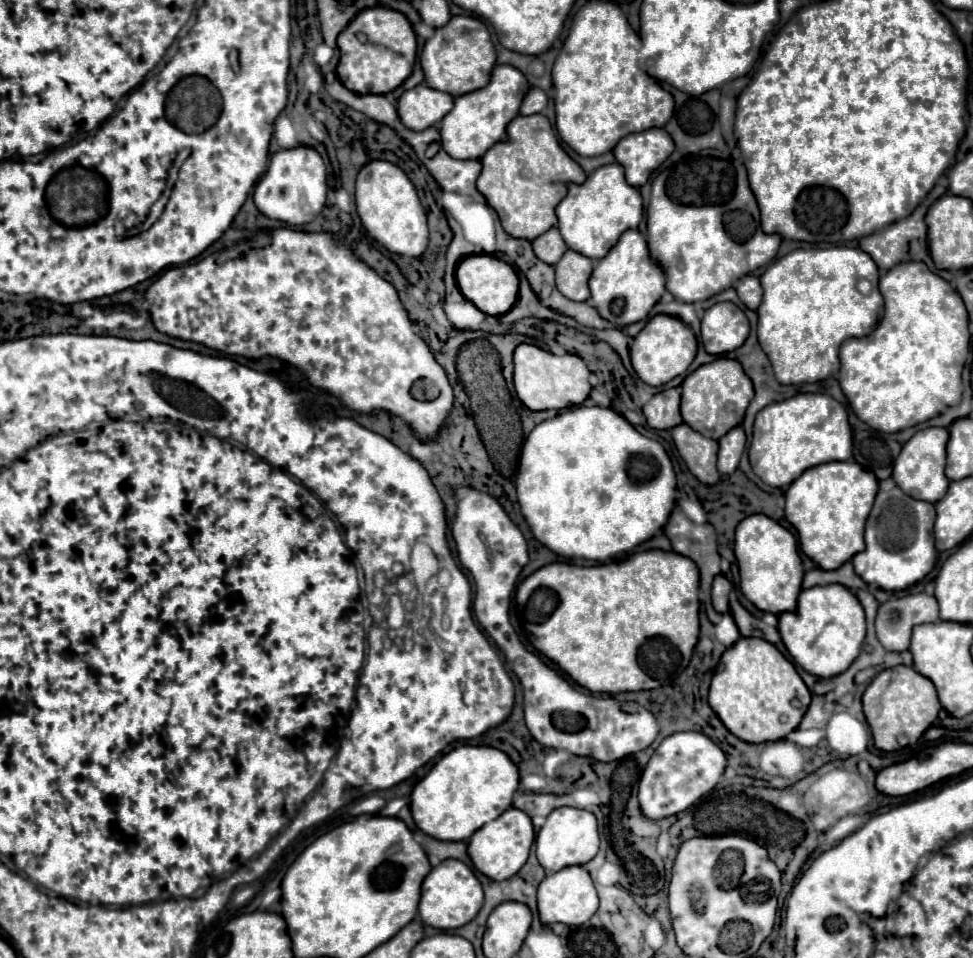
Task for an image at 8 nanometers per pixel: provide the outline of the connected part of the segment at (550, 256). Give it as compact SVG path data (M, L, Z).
M557 228L547 230L545 234L541 234L539 238L533 240L533 250L537 254L537 258L541 258L547 264L557 264L561 254L567 250L567 244L563 240L563 236L559 234Z

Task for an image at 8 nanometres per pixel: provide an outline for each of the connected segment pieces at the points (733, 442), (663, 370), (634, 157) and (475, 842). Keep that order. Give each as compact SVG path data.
M735 426L733 430L729 430L729 434L725 434L721 440L719 440L719 462L717 462L717 468L721 474L733 474L739 466L739 458L745 450L745 442L747 442L747 436L743 432L741 426Z
M655 314L631 344L631 364L643 382L649 386L661 386L683 374L693 362L695 352L697 340L685 322L669 314Z
M649 128L621 138L613 148L617 162L625 168L625 178L631 186L643 186L651 172L657 170L675 150L673 138L663 128Z
M517 808L505 810L499 818L493 822L481 826L471 838L469 838L469 858L475 864L475 868L489 876L491 880L507 880L513 874L521 870L521 866L527 862L531 844L535 840L535 830L531 824L531 818Z

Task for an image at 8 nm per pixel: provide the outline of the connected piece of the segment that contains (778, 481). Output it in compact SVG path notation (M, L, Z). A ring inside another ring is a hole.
M797 394L783 402L765 406L753 428L749 460L753 472L769 486L783 488L797 480L807 468L833 460L849 460L853 438L847 422L847 410L829 394Z

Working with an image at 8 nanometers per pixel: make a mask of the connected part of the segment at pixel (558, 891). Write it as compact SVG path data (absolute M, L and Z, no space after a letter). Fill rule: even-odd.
M567 866L543 878L537 890L537 904L543 924L561 922L567 926L581 926L581 922L587 922L595 914L599 906L599 898L589 872L583 866Z

